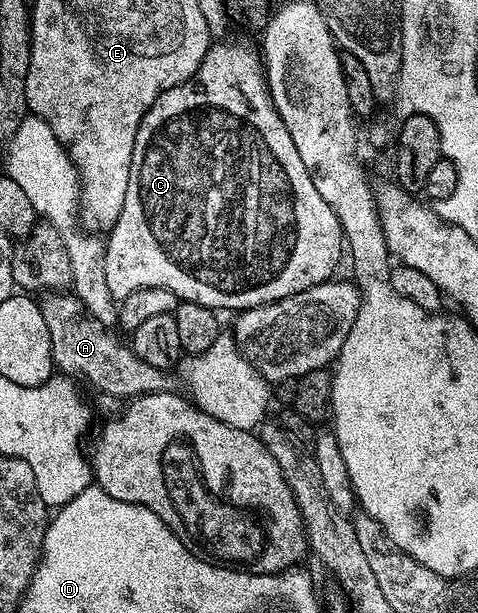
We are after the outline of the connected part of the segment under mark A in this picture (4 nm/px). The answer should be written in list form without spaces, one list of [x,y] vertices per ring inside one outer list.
[[[50,292],[43,298],[46,299],[42,302],[42,322],[46,325],[47,336],[50,337],[50,354],[54,357],[55,364],[62,369],[59,371],[63,375],[75,380],[83,378],[88,385],[98,389],[99,395],[110,394],[119,400],[133,400],[140,394],[159,394],[165,390],[175,389],[173,373],[152,368],[152,364],[144,364],[144,360],[137,358],[129,345],[122,346],[99,318],[93,318],[77,293]]]

